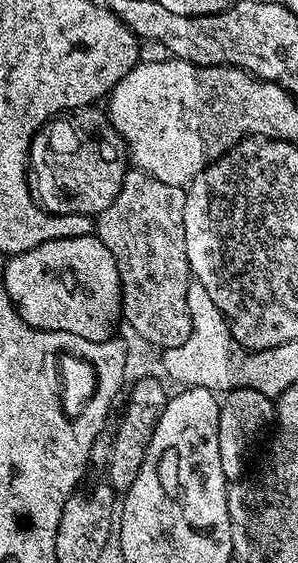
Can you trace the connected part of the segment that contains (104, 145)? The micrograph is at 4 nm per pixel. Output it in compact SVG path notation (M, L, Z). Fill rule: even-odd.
M111 118L104 120L104 125L92 125L92 129L82 129L82 147L76 147L76 163L36 163L39 173L40 190L43 194L42 205L49 208L50 213L87 213L98 215L114 203L118 191L122 191L122 183L130 172L130 154L124 138L112 124Z

